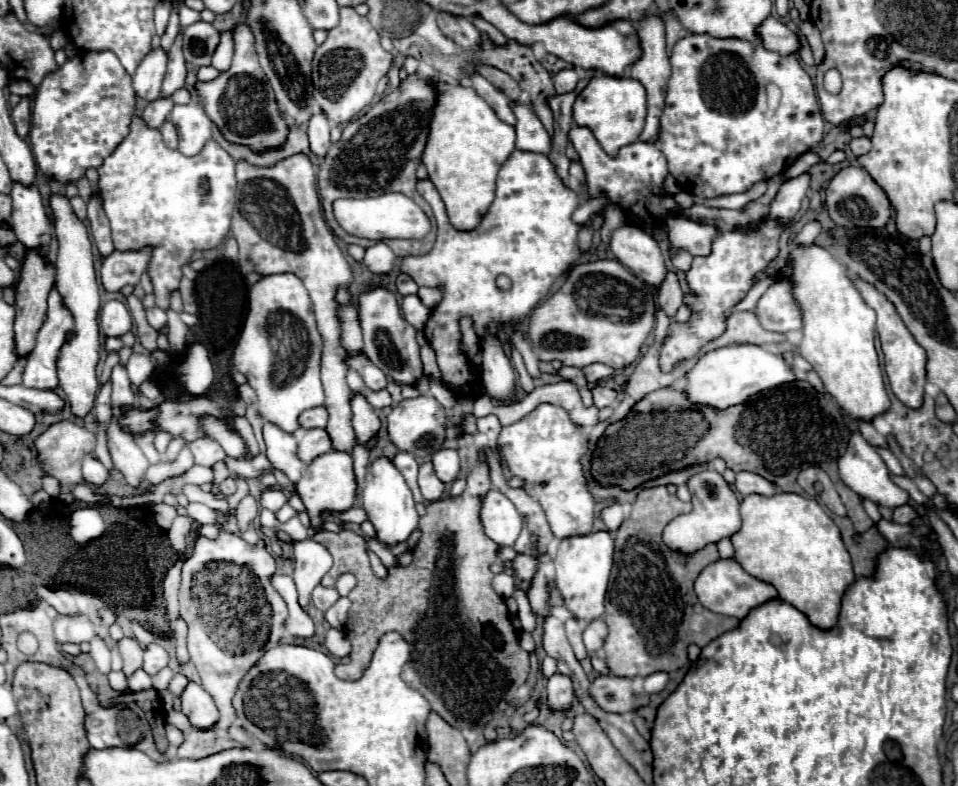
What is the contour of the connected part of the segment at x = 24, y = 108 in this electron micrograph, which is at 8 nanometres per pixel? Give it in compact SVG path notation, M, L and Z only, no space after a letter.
M21 97L21 101L19 101L19 105L11 111L11 119L13 119L13 125L15 125L15 129L17 129L17 133L21 135L21 137L27 137L27 133L29 133L29 121L31 121L31 107L29 107L29 103L31 103L31 97Z

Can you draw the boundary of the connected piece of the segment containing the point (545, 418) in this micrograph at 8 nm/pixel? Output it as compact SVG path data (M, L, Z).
M541 403L517 423L503 427L497 447L511 475L523 479L525 493L543 507L555 537L565 539L571 535L591 533L595 499L587 489L581 465L581 457L589 449L589 439L583 435L583 427L573 423L563 407Z

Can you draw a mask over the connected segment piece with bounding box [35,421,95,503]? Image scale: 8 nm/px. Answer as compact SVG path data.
M61 421L57 425L51 425L37 441L37 451L39 451L39 461L45 469L47 475L53 475L61 481L63 489L61 489L61 495L59 499L63 499L65 503L73 503L75 497L71 495L71 487L75 483L79 483L83 477L81 477L81 459L85 453L95 453L95 433L77 425L77 423L71 423L71 421Z

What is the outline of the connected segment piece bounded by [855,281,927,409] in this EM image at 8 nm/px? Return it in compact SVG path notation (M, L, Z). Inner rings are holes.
M855 281L855 285L861 291L865 303L877 313L877 333L881 339L883 355L885 355L885 373L889 377L891 391L903 405L907 405L911 409L919 409L921 401L923 401L923 393L925 393L925 383L927 383L927 371L925 371L927 353L925 353L925 349L913 339L913 335L909 333L909 329L897 315L895 307L885 299L885 295L881 295L873 285L869 285L865 281Z

